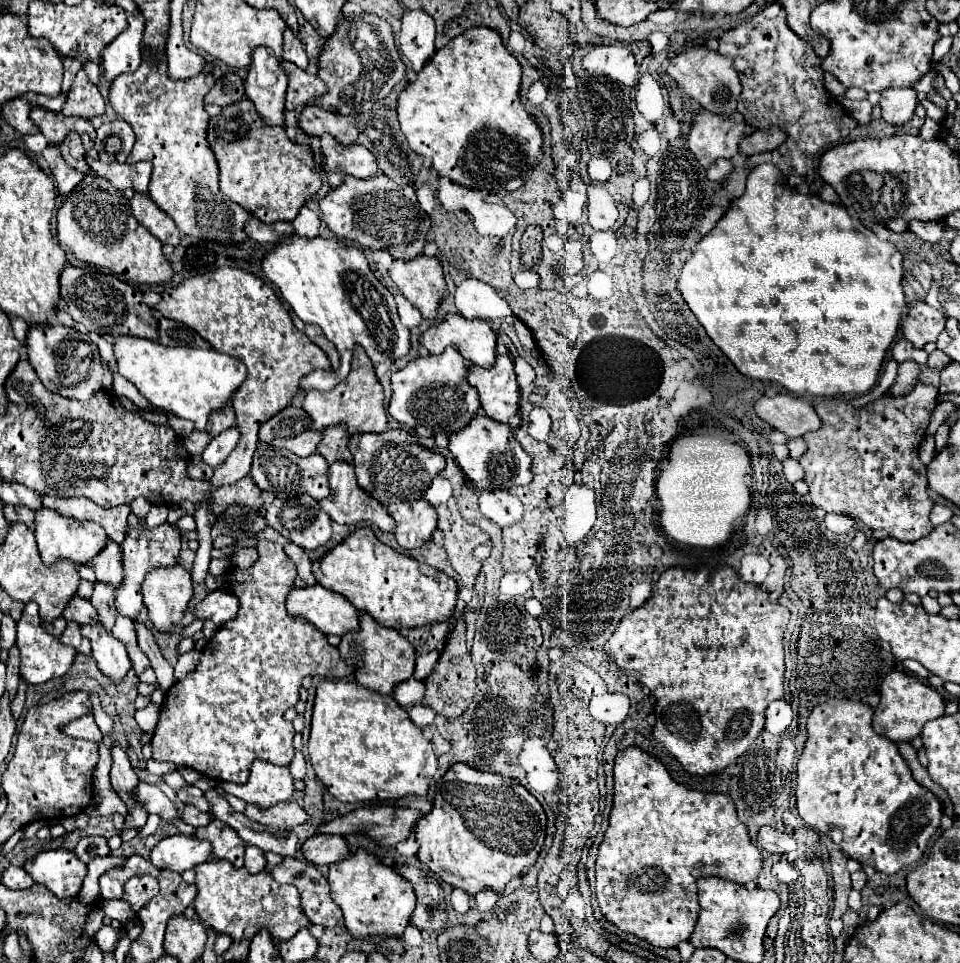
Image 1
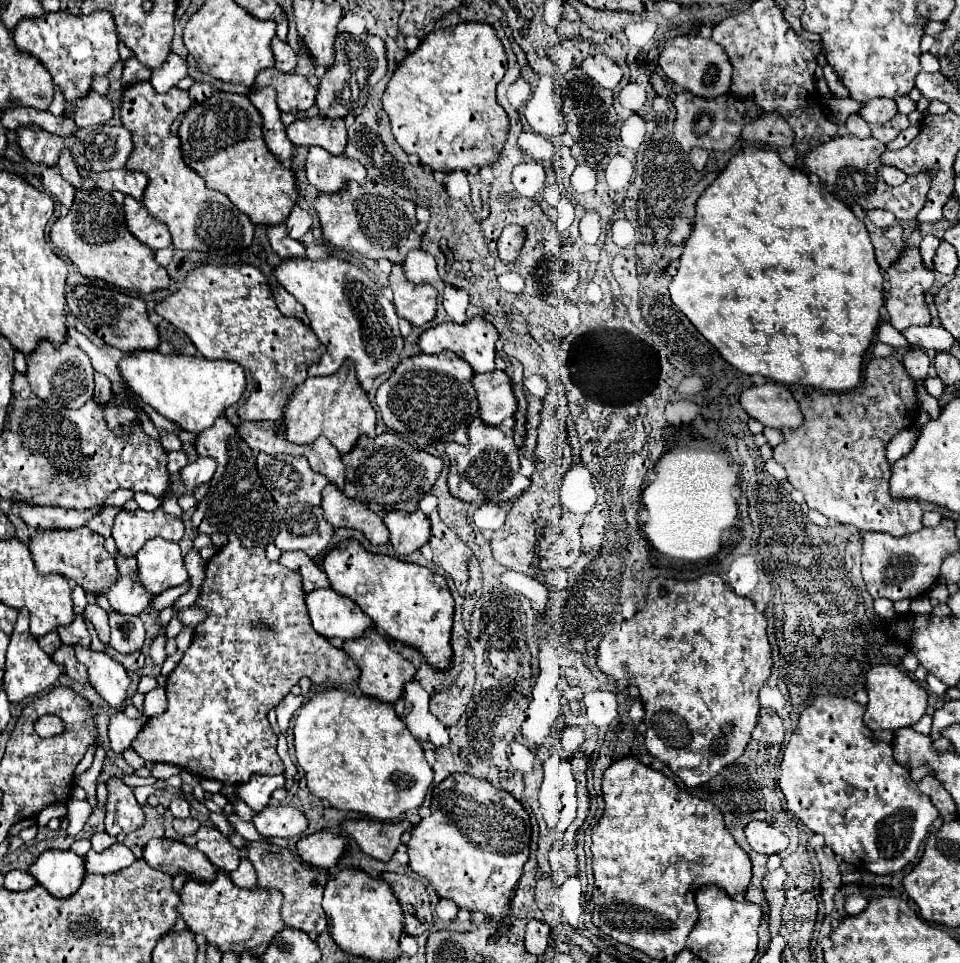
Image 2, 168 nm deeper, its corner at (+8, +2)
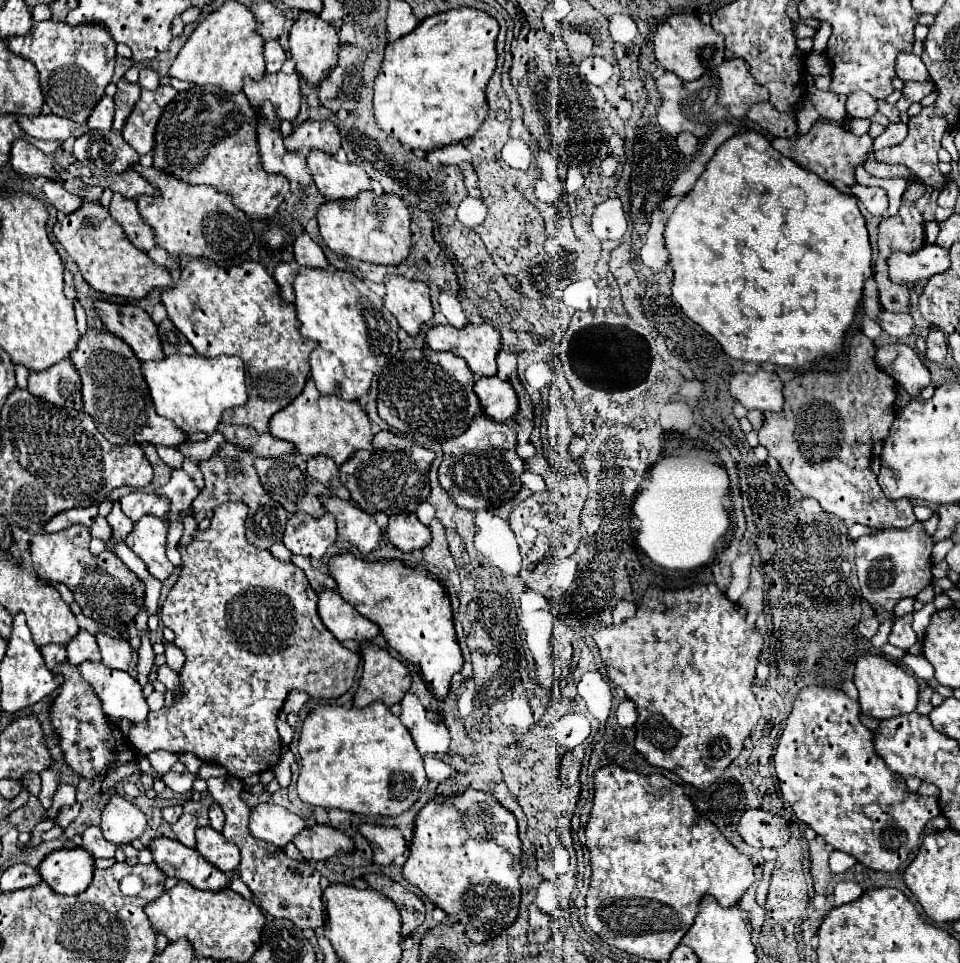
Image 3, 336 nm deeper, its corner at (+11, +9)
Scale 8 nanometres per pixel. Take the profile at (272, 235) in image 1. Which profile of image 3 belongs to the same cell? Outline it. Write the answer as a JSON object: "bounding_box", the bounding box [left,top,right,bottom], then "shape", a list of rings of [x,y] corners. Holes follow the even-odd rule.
{"bounding_box":[292,233,328,267],"shape":[[[308,233],[298,235],[292,247],[294,247],[294,259],[298,265],[302,267],[326,267],[328,265],[322,249],[310,239]]]}

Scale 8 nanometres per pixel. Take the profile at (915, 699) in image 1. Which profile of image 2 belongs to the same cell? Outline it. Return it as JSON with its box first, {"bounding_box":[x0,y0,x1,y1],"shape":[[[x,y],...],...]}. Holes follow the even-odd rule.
{"bounding_box":[863,664,927,730],"shape":[[[877,664],[871,666],[867,672],[867,694],[869,704],[867,712],[863,716],[863,722],[867,728],[875,730],[899,730],[905,726],[913,726],[927,708],[927,692],[921,684],[917,684],[913,678],[909,678],[905,672],[901,672],[897,666],[891,664]]]}

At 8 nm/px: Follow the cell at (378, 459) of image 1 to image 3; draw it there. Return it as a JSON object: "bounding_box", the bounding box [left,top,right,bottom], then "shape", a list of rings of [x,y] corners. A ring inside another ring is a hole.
{"bounding_box":[340,431,436,515],"shape":[[[390,431],[376,433],[372,447],[372,451],[352,453],[352,457],[340,465],[340,481],[350,491],[352,501],[370,515],[380,511],[386,515],[416,511],[416,505],[430,493],[428,471],[436,453],[414,445],[404,437],[392,435]]]}

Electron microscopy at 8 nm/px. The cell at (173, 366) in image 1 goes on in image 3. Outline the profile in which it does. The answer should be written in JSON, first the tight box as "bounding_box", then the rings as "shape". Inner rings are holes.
{"bounding_box":[142,355,248,433],"shape":[[[170,355],[160,361],[142,361],[142,375],[158,415],[170,419],[186,433],[214,433],[226,409],[248,401],[244,363],[238,357],[220,355],[210,359],[202,355]]]}

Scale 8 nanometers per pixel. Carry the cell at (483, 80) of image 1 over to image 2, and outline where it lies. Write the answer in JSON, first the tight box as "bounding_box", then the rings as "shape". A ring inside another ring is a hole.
{"bounding_box":[381,22,509,172],"shape":[[[465,22],[449,28],[439,28],[437,32],[425,36],[419,48],[409,52],[407,58],[397,66],[381,98],[383,108],[389,114],[391,132],[397,144],[407,154],[417,154],[421,164],[439,172],[475,172],[485,164],[497,162],[499,150],[505,144],[509,130],[509,118],[495,98],[495,88],[501,82],[505,70],[507,58],[503,44],[495,36],[493,26],[485,22]]]}

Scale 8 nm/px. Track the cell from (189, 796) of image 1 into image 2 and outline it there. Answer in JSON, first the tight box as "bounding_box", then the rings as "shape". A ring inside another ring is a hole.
{"bounding_box":[169,798,189,818],"shape":[[[175,798],[171,804],[169,804],[169,810],[175,818],[187,818],[189,816],[189,802],[183,800],[183,798]]]}

